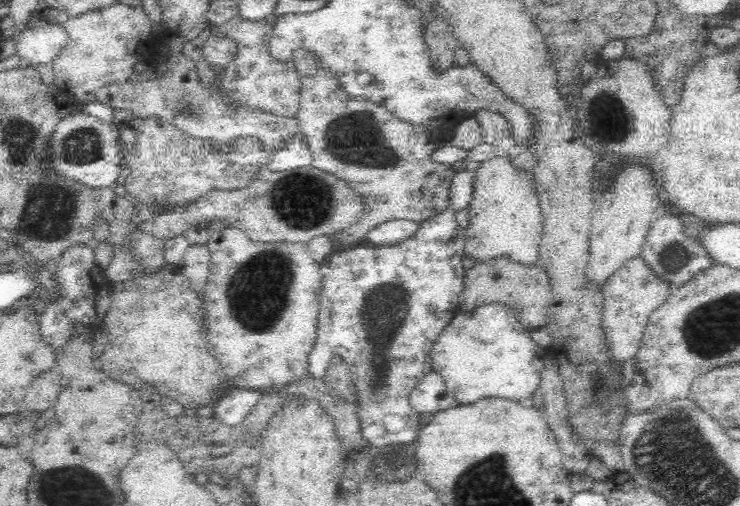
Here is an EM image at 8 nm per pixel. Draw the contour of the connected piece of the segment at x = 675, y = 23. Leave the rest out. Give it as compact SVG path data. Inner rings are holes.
M660 1L651 31L644 37L626 39L624 56L645 63L656 90L661 94L667 106L671 108L680 100L687 72L707 57L721 54L710 39L710 29L712 27L706 23L704 17L682 14L670 2ZM680 18L682 18L682 34L676 34L680 28Z

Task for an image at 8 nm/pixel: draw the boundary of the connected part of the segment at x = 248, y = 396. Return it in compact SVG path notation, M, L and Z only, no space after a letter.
M233 389L226 391L215 404L216 414L226 424L238 424L262 396L261 391Z

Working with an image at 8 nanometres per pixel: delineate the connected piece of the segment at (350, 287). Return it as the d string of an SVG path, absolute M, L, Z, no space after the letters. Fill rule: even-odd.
M455 170L452 181L450 182L450 196L446 208L439 214L428 218L428 220L420 223L420 226L414 234L410 235L406 240L396 243L395 245L372 245L367 243L358 244L350 250L342 250L340 252L332 252L322 263L319 269L323 278L322 295L320 296L320 310L318 316L318 336L316 336L316 346L312 348L311 355L308 358L308 371L310 376L308 379L322 380L325 377L325 370L332 355L340 355L349 366L350 376L353 384L356 386L358 396L355 398L357 405L357 417L359 420L362 440L366 440L371 444L374 450L382 450L382 448L391 447L392 445L413 445L416 441L416 432L421 426L408 428L403 426L402 418L412 416L412 407L409 405L410 391L418 384L418 381L424 378L429 372L432 372L431 352L440 333L444 327L450 322L450 319L457 312L457 306L461 301L461 295L464 288L465 269L462 267L462 260L466 257L464 228L458 219L456 212L466 208L472 201L474 192L474 172L468 170Z

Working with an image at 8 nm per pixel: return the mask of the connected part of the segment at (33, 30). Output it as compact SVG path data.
M35 22L20 30L17 55L32 66L52 63L67 42L68 33L63 25Z

